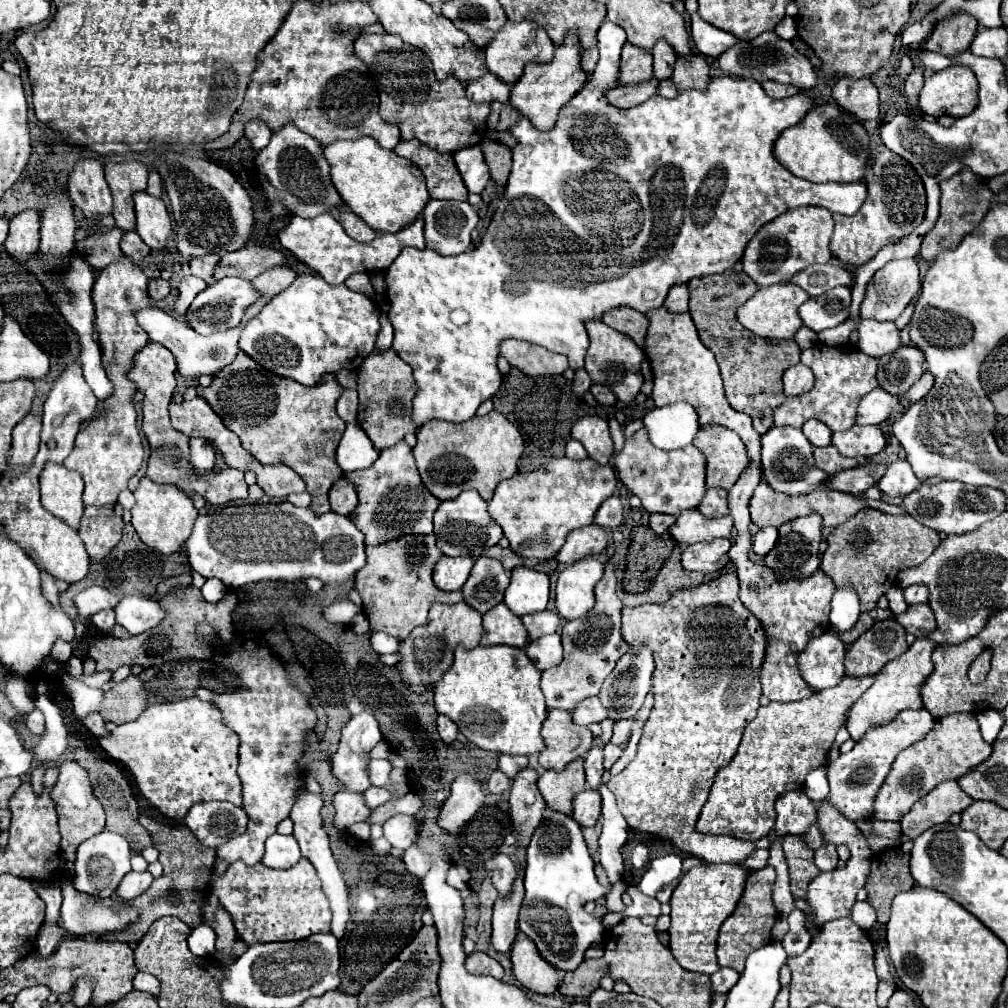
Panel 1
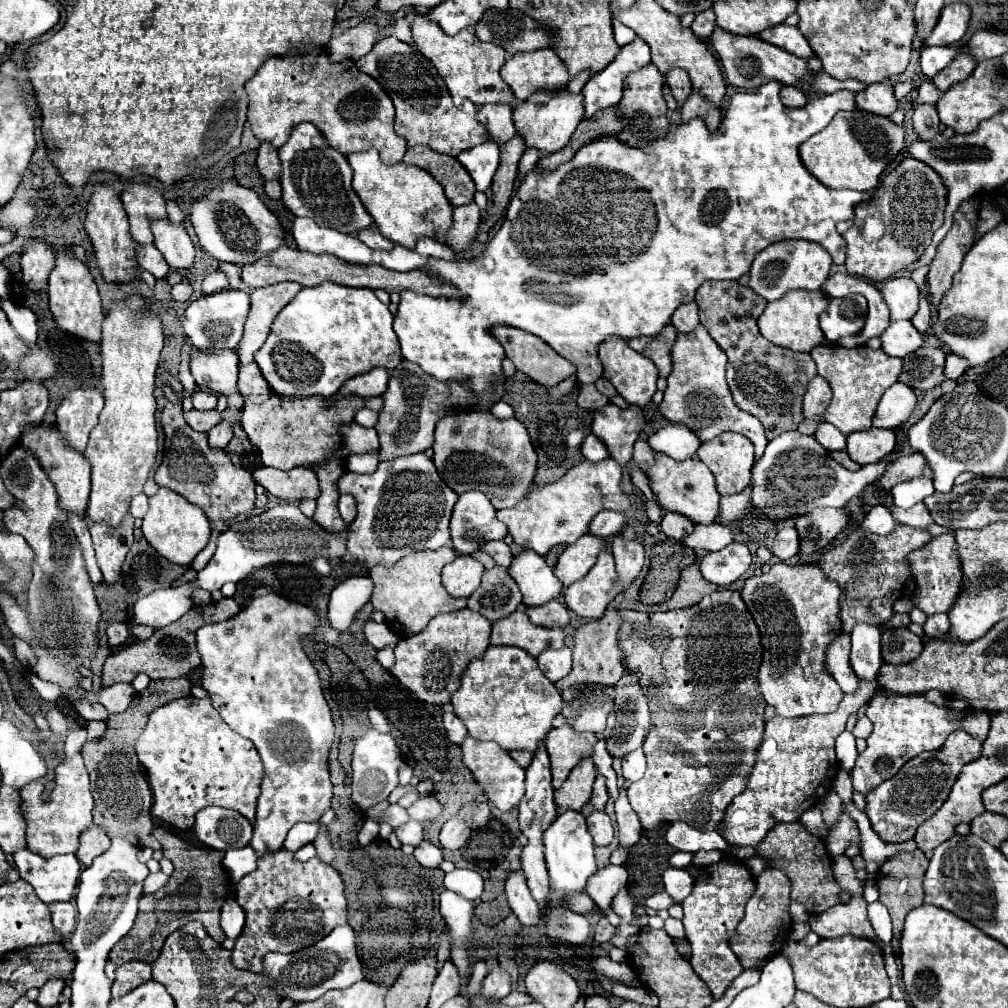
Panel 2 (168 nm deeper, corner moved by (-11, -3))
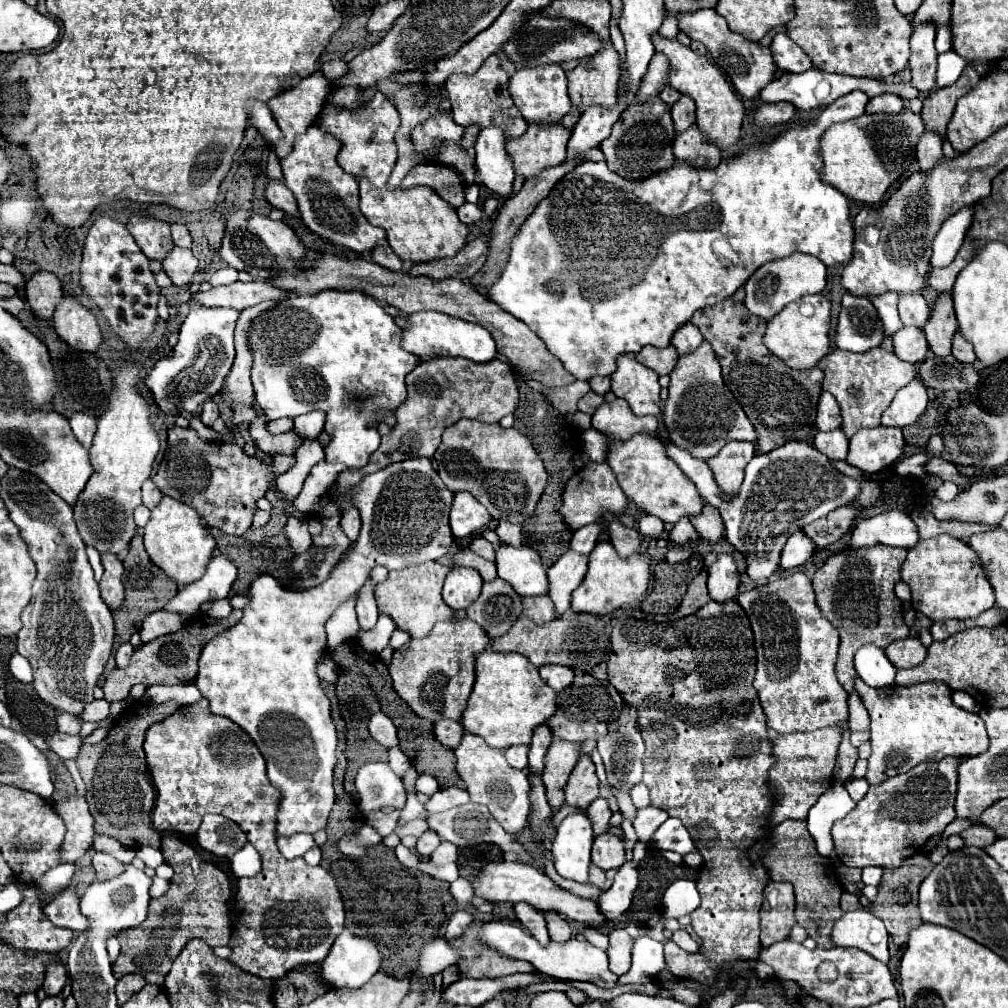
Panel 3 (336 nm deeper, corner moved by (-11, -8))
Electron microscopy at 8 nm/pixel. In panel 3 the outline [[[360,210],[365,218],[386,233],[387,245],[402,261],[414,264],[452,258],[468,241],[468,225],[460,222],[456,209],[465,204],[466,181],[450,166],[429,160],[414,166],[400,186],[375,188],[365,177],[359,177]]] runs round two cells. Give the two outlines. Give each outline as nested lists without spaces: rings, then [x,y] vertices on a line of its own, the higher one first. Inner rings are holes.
[[[429,160],[414,166],[400,182],[400,187],[428,186],[435,190],[451,207],[459,209],[465,204],[466,181],[464,176],[450,166]]]
[[[359,177],[360,210],[365,218],[386,233],[387,245],[402,261],[414,264],[452,258],[468,241],[468,225],[460,222],[453,208],[428,186],[375,188],[365,177]]]

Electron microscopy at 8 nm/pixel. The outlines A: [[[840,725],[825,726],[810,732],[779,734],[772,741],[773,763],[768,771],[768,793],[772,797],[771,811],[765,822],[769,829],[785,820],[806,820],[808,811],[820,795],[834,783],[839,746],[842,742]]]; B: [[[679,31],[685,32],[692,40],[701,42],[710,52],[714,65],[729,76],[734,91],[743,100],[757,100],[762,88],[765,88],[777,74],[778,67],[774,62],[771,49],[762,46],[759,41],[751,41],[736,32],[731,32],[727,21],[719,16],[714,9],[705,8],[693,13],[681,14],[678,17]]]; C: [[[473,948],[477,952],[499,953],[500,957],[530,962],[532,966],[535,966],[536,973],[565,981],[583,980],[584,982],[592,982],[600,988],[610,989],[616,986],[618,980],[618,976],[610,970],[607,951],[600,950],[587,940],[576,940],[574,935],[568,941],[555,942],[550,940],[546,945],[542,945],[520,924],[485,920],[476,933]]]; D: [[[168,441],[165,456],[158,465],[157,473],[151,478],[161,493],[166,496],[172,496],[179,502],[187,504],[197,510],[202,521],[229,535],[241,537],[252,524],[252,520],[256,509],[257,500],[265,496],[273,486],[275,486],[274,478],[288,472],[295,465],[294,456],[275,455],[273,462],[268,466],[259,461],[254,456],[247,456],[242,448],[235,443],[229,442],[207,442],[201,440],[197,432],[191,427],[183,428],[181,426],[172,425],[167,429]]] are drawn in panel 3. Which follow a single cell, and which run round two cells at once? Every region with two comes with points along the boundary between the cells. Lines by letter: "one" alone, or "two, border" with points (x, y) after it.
A: one
B: one
C: one
D: one

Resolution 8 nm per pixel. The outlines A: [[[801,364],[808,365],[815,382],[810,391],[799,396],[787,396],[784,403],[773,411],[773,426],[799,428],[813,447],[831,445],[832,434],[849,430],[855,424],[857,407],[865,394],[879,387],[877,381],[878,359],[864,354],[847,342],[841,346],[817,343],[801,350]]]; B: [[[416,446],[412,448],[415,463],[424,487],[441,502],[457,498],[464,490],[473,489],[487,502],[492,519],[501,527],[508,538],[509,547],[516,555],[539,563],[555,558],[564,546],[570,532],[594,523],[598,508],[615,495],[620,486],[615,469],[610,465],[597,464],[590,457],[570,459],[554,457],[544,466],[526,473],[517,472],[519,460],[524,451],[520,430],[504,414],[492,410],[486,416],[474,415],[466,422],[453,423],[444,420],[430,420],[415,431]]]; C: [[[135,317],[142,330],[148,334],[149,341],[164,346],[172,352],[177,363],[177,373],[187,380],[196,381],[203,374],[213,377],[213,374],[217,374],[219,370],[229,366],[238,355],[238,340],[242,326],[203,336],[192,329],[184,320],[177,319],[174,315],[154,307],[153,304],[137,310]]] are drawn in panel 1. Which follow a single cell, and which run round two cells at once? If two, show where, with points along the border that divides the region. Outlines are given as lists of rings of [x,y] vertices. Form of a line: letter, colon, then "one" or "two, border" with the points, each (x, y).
A: two, border (801, 429), (801, 426), (808, 419), (815, 418), (820, 419), (833, 432)
B: two, border (517, 473), (504, 479), (495, 488), (487, 503)
C: one

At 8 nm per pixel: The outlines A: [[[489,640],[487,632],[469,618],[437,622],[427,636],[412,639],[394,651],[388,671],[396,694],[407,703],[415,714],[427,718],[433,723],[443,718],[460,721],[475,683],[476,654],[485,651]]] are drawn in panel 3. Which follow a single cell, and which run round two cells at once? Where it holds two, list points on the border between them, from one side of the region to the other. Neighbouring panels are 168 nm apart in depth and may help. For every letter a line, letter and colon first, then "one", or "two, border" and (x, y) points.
A: one

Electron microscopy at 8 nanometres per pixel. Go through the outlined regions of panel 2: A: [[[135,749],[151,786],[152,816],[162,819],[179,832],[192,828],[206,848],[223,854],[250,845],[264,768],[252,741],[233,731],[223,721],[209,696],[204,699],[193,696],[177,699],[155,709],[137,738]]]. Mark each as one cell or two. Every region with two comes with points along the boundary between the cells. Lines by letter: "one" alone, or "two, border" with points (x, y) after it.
A: two, border (253, 824), (237, 810), (225, 806), (210, 805), (204, 806), (195, 815), (193, 827)

